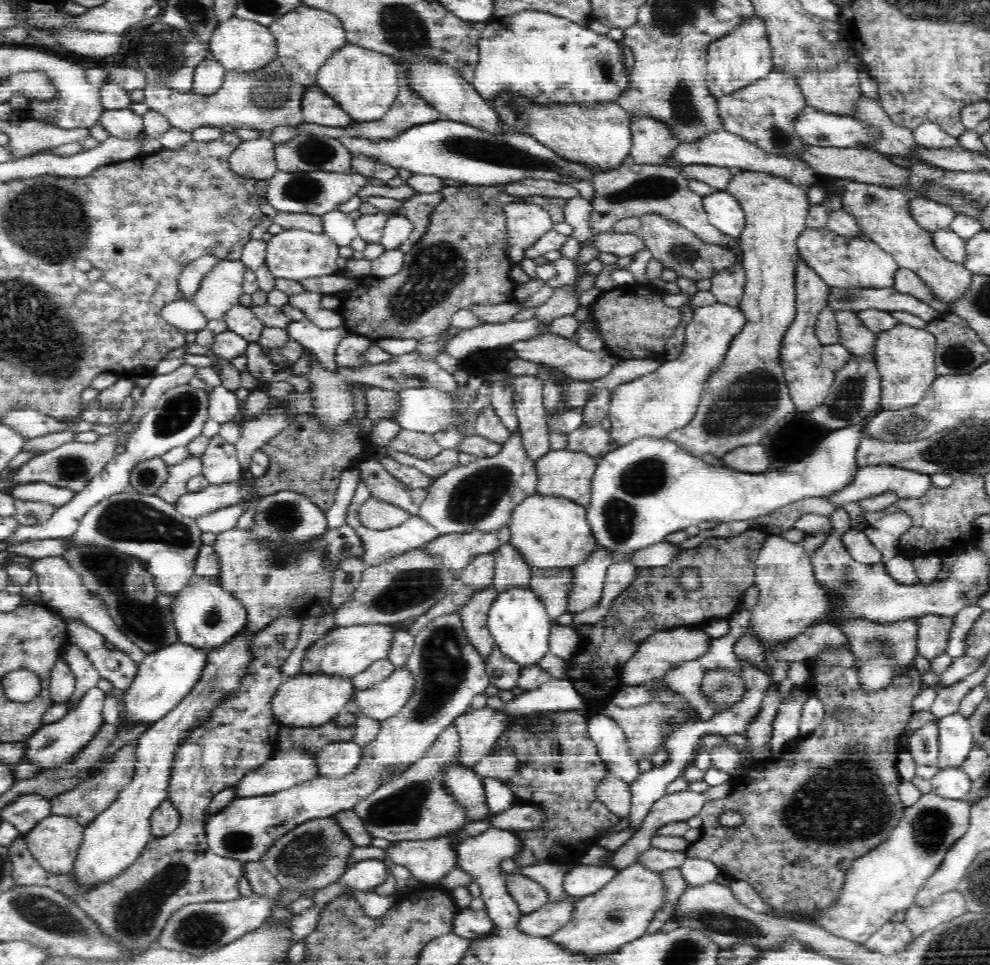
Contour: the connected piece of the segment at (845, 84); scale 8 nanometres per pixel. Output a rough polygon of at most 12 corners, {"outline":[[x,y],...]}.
{"outline":[[840,61],[796,76],[808,106],[852,116],[859,70]]}

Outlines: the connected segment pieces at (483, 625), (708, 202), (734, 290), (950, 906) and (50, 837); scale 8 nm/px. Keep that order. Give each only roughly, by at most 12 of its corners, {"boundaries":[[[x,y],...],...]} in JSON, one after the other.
{"boundaries":[[[494,583],[476,591],[460,610],[468,639],[487,658],[495,646],[487,627]],[[734,195],[702,197],[712,226],[731,237],[745,229],[745,211]],[[738,243],[724,245],[735,256],[711,279],[717,303],[739,307],[746,274]],[[957,890],[930,906],[916,904],[903,923],[916,939],[926,930],[962,916],[965,899]],[[53,814],[23,837],[48,873],[74,868],[85,827]]]}

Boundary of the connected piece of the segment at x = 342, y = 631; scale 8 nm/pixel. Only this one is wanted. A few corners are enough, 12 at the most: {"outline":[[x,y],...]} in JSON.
{"outline":[[392,624],[334,627],[301,673],[350,679],[388,659]]}

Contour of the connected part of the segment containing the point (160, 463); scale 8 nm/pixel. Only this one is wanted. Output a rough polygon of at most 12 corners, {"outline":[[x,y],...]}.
{"outline":[[159,456],[132,467],[129,486],[156,496],[169,466]]}

